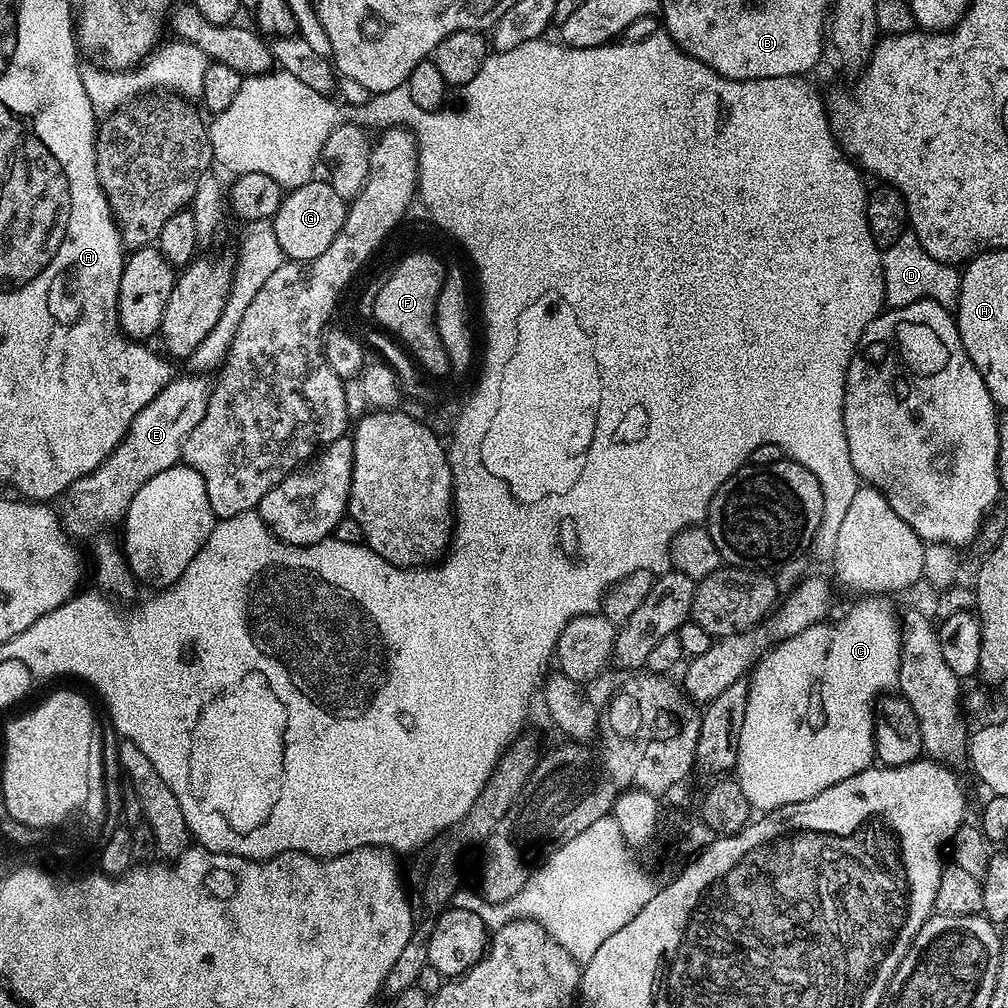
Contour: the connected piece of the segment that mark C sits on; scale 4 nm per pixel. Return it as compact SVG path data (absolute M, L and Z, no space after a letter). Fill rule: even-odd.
M879 595L860 598L856 605L845 614L841 620L821 622L802 630L802 634L794 634L794 638L783 640L781 644L768 649L756 661L748 680L748 697L746 698L746 718L742 722L742 734L738 742L738 758L734 769L735 779L740 781L742 790L746 794L749 805L753 809L771 810L790 806L798 802L806 802L814 798L814 794L822 794L830 786L858 774L862 770L873 767L876 747L874 746L874 705L882 694L888 694L900 682L900 634L902 631L898 612L887 604L887 599Z

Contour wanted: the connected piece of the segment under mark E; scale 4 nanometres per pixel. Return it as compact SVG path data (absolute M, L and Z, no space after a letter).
M188 374L188 377L179 376L169 380L165 388L150 403L142 406L142 410L138 410L134 422L130 422L130 430L124 435L119 446L106 458L106 462L98 465L91 475L84 475L82 478L76 479L64 493L62 523L65 532L71 539L86 538L86 540L90 540L103 533L100 531L106 526L121 523L129 510L130 502L134 500L134 495L138 494L138 490L150 478L162 474L162 470L170 470L181 463L186 438L190 434L190 430L194 430L194 426L198 426L198 422L202 422L202 414L206 412L210 384L209 381L204 381L207 379L200 374Z

